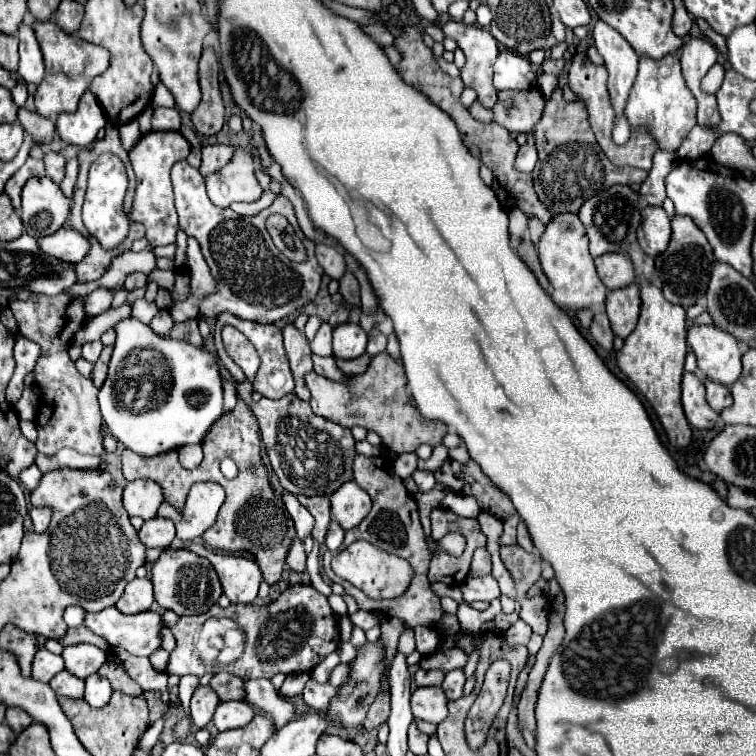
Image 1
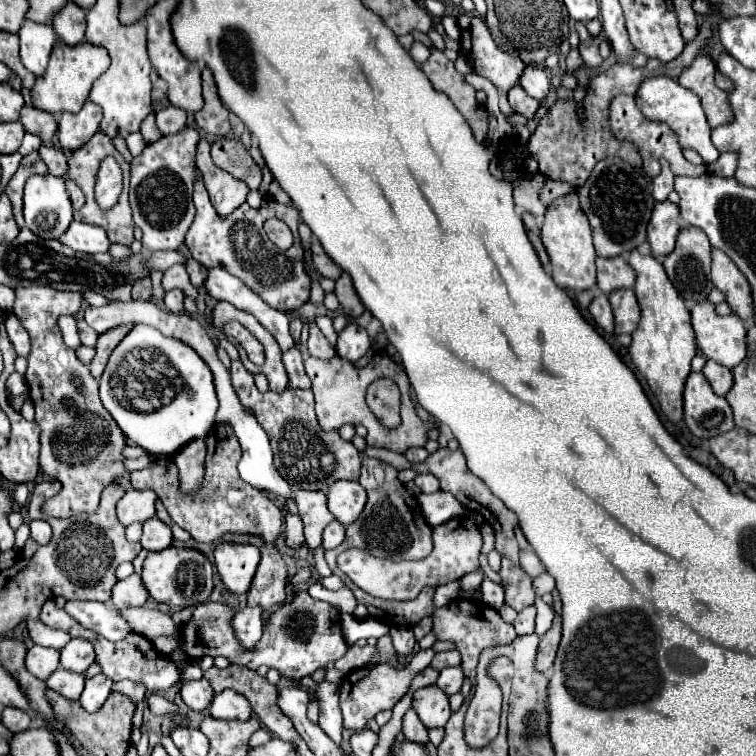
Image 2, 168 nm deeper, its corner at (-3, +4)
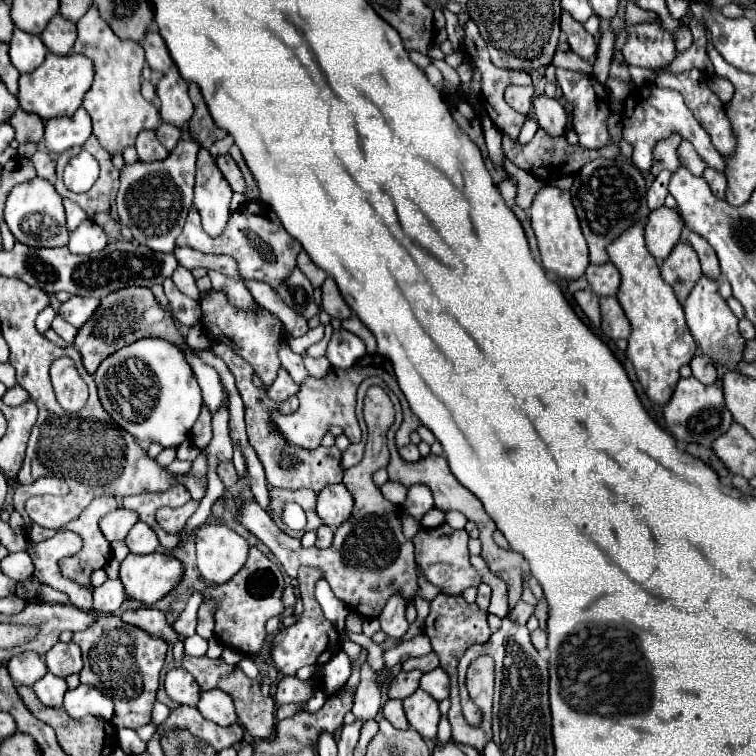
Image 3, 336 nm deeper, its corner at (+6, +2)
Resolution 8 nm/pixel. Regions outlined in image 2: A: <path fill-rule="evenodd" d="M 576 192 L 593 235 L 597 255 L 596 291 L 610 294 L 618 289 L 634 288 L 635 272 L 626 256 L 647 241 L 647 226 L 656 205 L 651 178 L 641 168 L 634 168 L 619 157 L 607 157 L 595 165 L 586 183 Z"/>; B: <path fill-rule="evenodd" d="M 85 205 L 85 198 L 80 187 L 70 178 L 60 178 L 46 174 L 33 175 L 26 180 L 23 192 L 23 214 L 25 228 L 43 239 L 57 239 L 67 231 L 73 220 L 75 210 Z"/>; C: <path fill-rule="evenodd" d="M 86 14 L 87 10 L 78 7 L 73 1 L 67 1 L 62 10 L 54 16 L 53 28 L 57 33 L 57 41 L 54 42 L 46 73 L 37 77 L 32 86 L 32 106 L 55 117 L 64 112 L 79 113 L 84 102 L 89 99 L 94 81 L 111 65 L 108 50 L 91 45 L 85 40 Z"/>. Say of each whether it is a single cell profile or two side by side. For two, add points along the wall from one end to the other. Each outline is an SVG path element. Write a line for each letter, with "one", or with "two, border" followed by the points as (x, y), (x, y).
A: two, border (625, 256), (611, 256), (597, 257)
B: two, border (65, 178), (64, 186), (74, 210)
C: two, border (57, 38), (70, 45), (85, 40)

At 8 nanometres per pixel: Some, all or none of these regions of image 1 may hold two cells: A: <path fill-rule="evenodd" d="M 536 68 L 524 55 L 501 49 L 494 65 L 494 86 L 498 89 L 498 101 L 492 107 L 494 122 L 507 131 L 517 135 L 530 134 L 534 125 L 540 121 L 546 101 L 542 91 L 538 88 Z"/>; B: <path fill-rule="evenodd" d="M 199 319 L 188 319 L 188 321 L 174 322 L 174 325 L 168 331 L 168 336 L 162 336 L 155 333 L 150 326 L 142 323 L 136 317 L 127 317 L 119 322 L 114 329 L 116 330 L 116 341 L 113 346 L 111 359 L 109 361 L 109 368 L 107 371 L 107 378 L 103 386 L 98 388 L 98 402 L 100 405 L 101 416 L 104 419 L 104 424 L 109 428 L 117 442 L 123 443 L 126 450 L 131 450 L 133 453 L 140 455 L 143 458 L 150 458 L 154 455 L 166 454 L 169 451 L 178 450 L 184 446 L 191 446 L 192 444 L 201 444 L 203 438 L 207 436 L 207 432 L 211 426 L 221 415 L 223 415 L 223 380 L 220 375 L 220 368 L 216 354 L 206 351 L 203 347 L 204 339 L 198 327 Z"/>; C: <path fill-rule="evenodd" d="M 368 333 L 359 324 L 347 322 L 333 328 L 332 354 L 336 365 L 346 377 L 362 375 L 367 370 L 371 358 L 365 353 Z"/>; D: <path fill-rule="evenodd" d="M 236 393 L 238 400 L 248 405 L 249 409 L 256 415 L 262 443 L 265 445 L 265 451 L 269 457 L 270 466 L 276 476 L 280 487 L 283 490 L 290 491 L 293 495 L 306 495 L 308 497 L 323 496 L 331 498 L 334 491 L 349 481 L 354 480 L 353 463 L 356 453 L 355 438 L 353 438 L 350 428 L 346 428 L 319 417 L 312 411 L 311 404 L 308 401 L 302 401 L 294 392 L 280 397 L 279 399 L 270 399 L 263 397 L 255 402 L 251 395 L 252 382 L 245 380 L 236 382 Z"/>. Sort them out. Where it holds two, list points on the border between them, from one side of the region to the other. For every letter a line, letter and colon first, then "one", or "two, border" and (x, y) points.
A: two, border (537, 86), (523, 90), (501, 89), (499, 91)
B: two, border (167, 336), (186, 340), (203, 348)
C: two, border (364, 353), (355, 358), (339, 358), (336, 360)
D: one

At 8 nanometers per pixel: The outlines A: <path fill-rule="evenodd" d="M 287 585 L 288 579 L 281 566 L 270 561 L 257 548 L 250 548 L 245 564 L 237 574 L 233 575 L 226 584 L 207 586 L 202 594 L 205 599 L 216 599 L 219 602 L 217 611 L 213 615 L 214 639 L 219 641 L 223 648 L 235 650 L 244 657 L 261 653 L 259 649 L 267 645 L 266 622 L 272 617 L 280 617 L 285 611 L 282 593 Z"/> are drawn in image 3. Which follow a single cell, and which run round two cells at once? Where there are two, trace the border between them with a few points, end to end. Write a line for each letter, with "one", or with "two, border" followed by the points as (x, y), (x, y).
A: one

